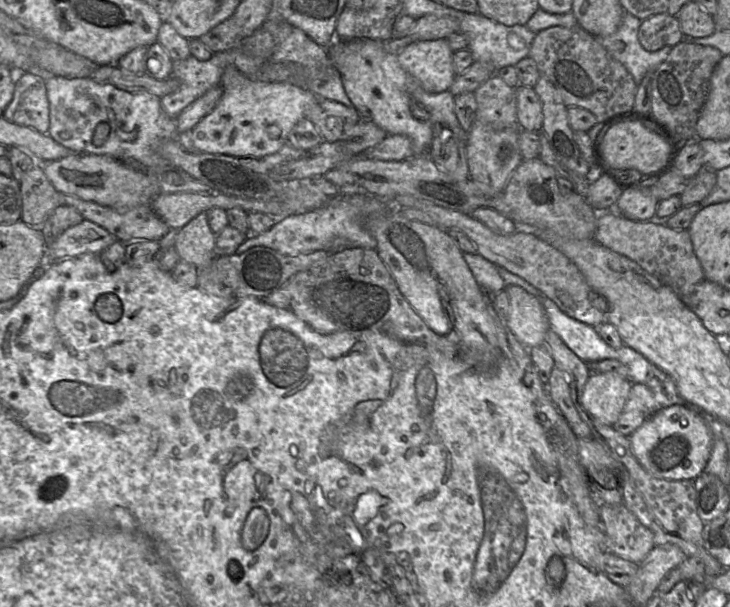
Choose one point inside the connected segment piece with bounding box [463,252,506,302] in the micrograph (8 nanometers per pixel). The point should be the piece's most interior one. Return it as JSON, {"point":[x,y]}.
{"point":[486,273]}

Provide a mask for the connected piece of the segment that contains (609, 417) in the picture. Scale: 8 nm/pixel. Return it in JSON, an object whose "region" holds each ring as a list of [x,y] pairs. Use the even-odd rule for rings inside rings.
{"region":[[[592,372],[582,394],[582,406],[597,421],[612,426],[629,397],[632,382],[612,372]]]}

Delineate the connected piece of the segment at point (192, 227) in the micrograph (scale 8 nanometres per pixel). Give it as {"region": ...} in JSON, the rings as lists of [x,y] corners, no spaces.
{"region":[[[201,212],[178,230],[174,247],[181,260],[197,268],[215,259],[216,234],[210,229],[207,212]]]}

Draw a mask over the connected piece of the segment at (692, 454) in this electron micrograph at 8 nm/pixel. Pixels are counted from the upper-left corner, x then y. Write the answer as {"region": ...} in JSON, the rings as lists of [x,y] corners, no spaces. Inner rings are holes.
{"region":[[[683,405],[659,408],[629,437],[640,465],[657,479],[694,480],[710,458],[712,436],[705,421]]]}

